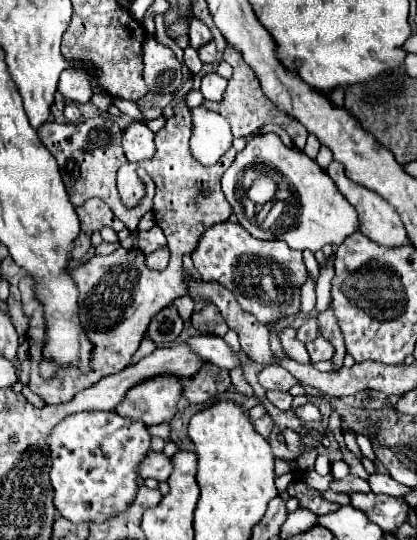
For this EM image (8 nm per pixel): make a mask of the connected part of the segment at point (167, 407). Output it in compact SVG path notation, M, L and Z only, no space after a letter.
M160 374L132 386L120 406L116 406L116 412L128 418L136 418L146 426L170 422L178 412L182 390L182 378Z

